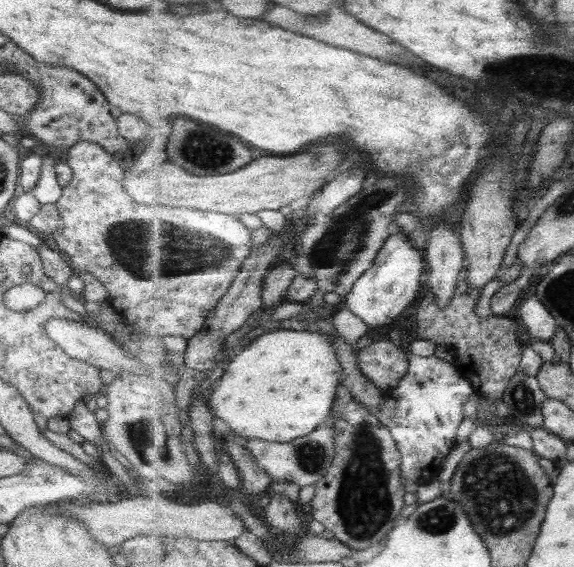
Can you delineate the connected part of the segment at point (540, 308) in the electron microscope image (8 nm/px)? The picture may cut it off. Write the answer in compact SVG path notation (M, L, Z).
M530 296L519 307L520 318L531 338L553 340L558 329L557 319L537 296Z

